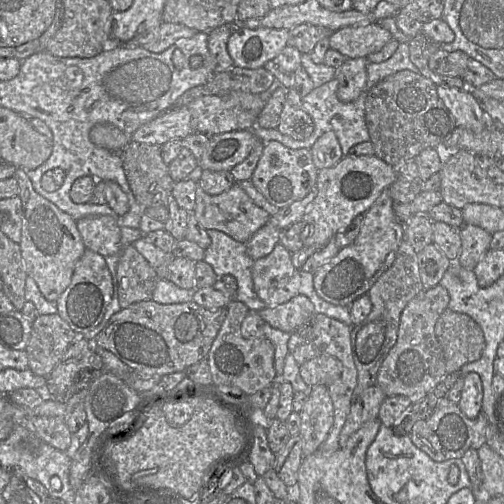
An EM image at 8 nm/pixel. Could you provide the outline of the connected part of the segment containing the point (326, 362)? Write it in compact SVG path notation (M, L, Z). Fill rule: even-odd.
M320 355L300 365L299 373L308 387L329 386L340 377L342 363L330 355Z

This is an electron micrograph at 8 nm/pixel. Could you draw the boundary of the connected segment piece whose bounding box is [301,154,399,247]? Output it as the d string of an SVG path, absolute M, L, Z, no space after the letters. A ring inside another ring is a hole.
M346 155L333 167L319 170L316 178L316 197L304 214L303 247L321 245L334 238L335 234L345 229L358 215L363 215L377 200L383 190L388 189L397 179L398 171L374 155L354 156Z

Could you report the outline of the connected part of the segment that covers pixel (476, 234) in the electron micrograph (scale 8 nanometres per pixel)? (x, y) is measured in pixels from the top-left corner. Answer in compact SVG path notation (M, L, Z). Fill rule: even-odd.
M464 224L460 228L460 265L473 270L482 257L490 250L492 234L479 226Z

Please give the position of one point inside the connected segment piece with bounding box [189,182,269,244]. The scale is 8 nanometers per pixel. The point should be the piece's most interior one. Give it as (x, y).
(229, 214)

